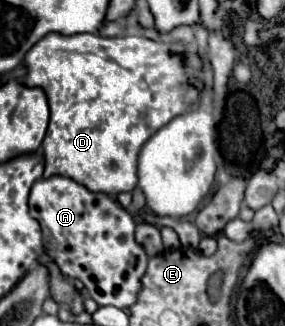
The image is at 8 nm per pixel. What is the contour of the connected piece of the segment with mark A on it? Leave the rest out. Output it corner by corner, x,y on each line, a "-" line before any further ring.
49,177
39,179
31,187
29,193
29,213
39,221
41,233
43,233
43,247
45,253
57,263
59,271
67,279
79,279
89,297
99,305
115,305
117,309
129,309
135,301
139,291
143,289
141,277
147,271
147,253
145,249
135,241
135,221
133,217
111,197
105,193
91,193
83,185
71,181
69,177

